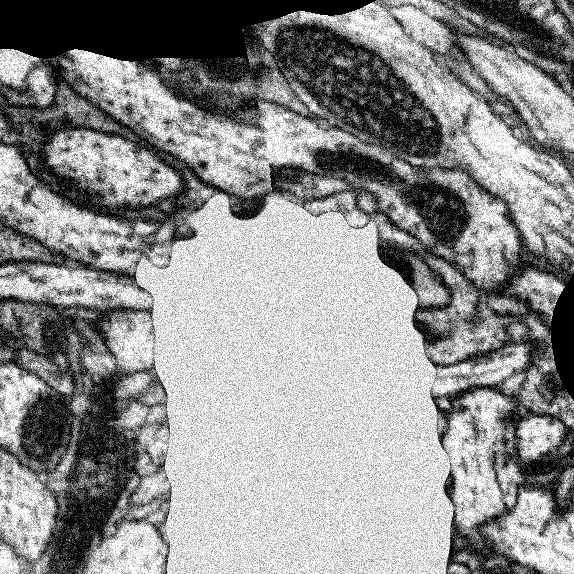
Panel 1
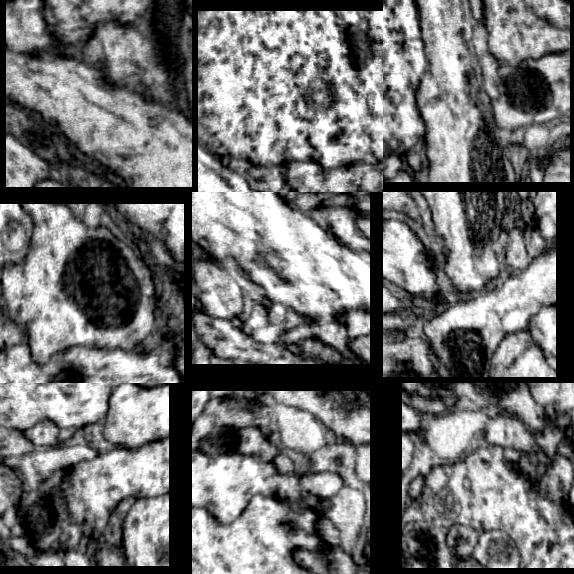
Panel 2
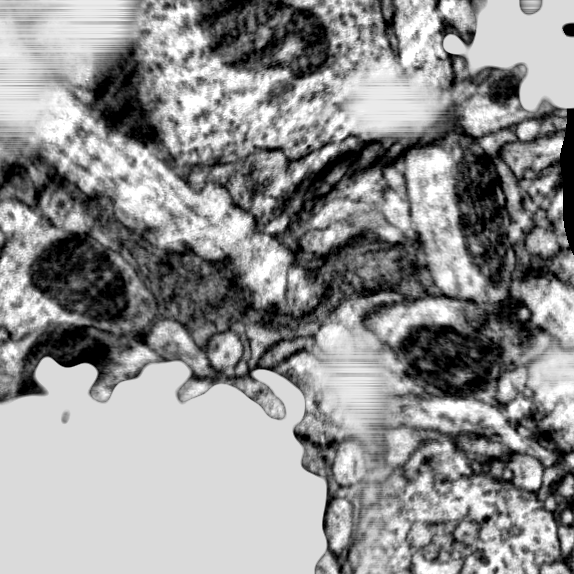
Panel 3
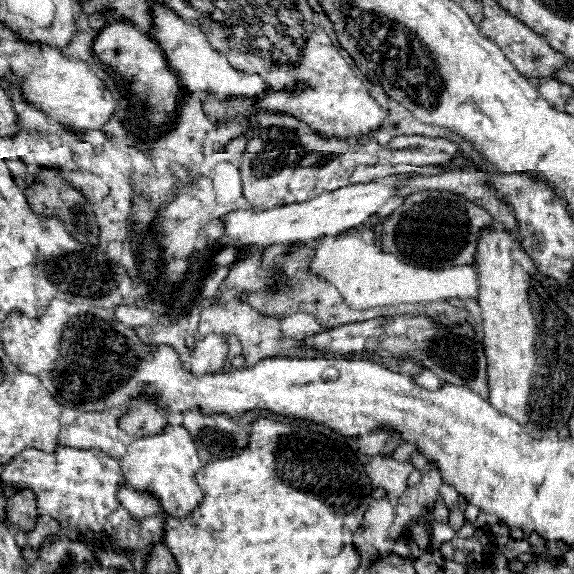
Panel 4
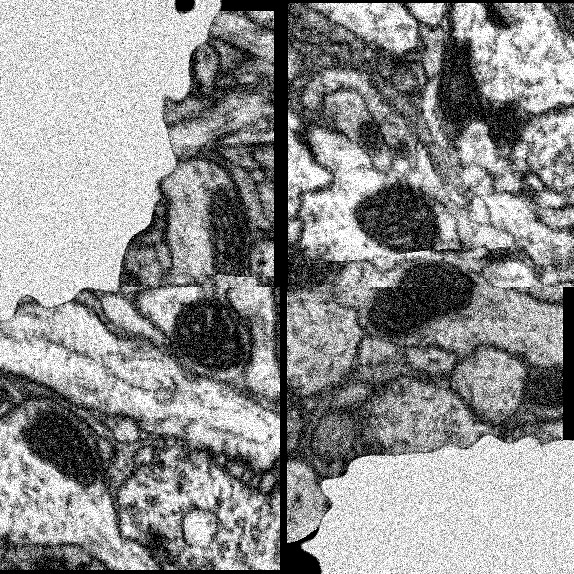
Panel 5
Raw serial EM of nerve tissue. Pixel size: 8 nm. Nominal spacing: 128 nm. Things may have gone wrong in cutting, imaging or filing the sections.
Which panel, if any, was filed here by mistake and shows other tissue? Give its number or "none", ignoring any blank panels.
none

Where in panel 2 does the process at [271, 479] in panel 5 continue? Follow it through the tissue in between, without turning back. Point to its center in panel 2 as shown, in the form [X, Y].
[559, 481]

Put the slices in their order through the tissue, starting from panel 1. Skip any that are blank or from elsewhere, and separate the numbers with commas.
1, 4, 5, 3, 2

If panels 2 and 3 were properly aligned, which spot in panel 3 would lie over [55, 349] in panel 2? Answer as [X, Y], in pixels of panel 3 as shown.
[40, 331]

